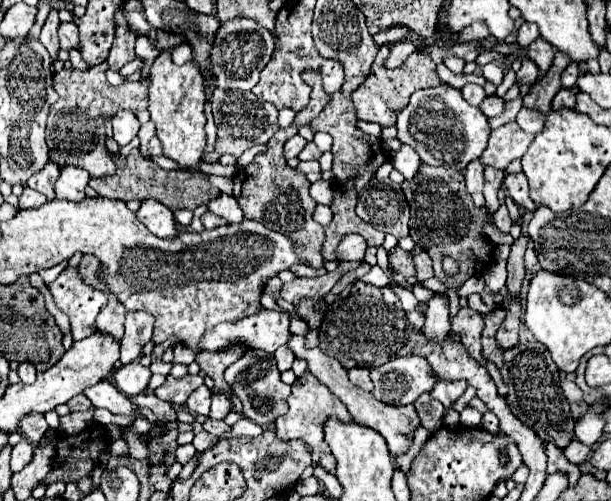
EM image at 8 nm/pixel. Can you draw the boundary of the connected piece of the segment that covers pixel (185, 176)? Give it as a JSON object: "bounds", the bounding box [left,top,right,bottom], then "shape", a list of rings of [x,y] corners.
{"bounds":[90,149,220,211],"shape":[[[138,149],[130,151],[124,165],[122,165],[122,159],[120,159],[118,153],[110,153],[110,155],[114,157],[116,173],[108,175],[108,177],[90,179],[90,187],[96,189],[96,193],[100,197],[114,197],[114,199],[122,199],[122,201],[156,199],[156,201],[164,203],[168,209],[172,209],[172,211],[176,211],[176,209],[194,211],[196,207],[206,205],[212,199],[210,193],[220,193],[216,187],[210,185],[208,175],[204,175],[202,171],[164,171],[152,159],[146,161],[144,157],[140,157]]]}

